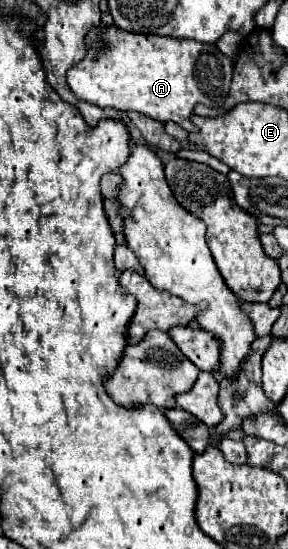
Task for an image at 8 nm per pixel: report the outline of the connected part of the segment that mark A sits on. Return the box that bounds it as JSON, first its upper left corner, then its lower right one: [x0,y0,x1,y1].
[68,24,232,132]

